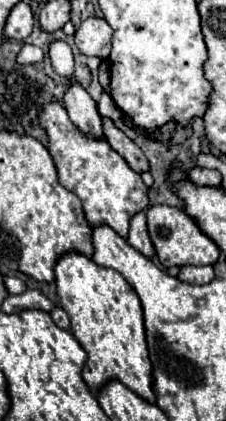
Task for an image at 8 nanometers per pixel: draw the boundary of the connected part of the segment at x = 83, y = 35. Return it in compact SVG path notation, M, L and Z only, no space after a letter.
M88 17L76 29L76 35L74 35L74 41L80 53L96 55L100 59L106 59L110 55L110 39L112 39L112 29L100 17Z

